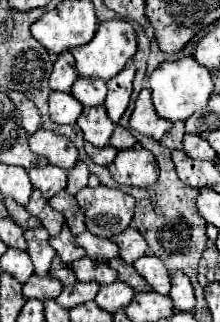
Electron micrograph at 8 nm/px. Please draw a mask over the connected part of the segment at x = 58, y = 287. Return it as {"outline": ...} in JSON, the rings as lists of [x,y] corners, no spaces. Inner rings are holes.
{"outline":[[[34,274],[34,276],[24,284],[24,288],[22,288],[22,296],[24,296],[26,300],[38,298],[38,300],[42,300],[42,302],[46,302],[46,300],[50,300],[50,298],[56,298],[60,292],[62,292],[62,284],[60,284],[56,278],[50,278],[50,276],[46,276],[46,278],[36,278],[36,274]]]}

